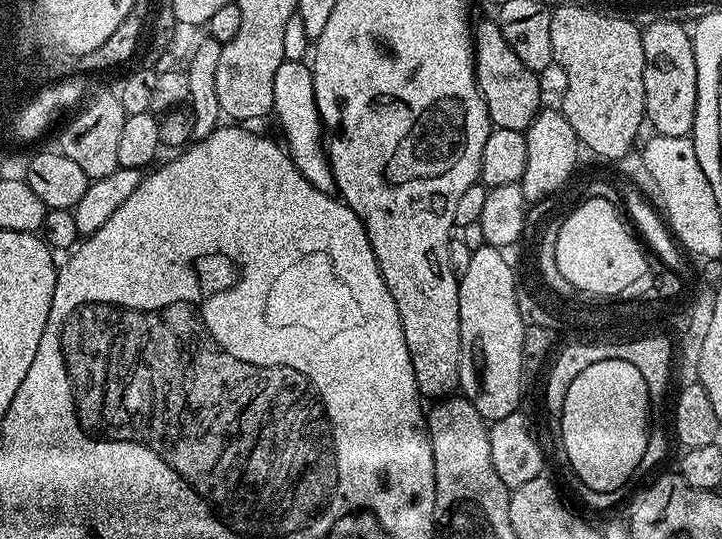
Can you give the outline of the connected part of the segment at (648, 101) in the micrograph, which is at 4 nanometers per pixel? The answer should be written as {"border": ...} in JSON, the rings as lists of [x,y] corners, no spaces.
{"border":[[[675,19],[660,20],[647,25],[642,32],[642,54],[644,55],[644,69],[642,82],[644,83],[644,111],[647,123],[653,124],[655,131],[662,136],[686,136],[694,126],[696,117],[696,103],[698,102],[698,70],[694,62],[694,46],[689,29],[676,24]]]}

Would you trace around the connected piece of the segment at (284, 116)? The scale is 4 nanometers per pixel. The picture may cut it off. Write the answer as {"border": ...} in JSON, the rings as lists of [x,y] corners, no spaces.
{"border":[[[284,60],[278,66],[278,71],[274,73],[272,112],[280,119],[288,157],[292,159],[302,178],[306,178],[306,182],[310,182],[315,188],[335,189],[332,167],[328,165],[324,126],[320,123],[319,114],[316,113],[314,78],[311,67],[304,60]]]}

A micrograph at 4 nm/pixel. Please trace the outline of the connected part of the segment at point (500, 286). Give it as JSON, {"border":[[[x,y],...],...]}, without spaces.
{"border":[[[479,248],[472,253],[466,274],[458,277],[459,391],[488,422],[506,418],[521,407],[520,379],[524,376],[524,325],[512,294],[511,272],[505,268],[504,255],[498,248]]]}

